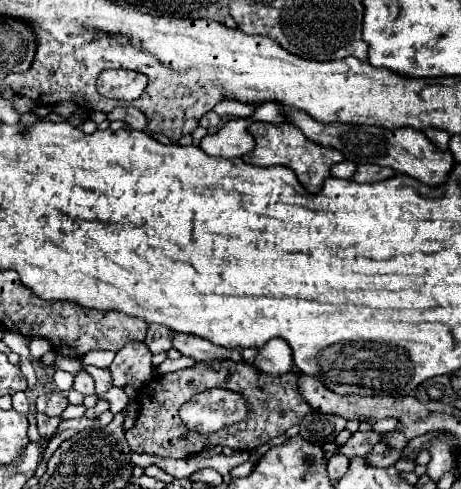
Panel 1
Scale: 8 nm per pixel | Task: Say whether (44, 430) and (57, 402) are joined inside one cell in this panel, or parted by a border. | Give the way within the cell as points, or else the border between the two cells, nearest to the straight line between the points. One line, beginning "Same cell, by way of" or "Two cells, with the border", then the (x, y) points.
Two cells, with the border (37, 412), (42, 412), (43, 414), (46, 414), (50, 417), (61, 417)

